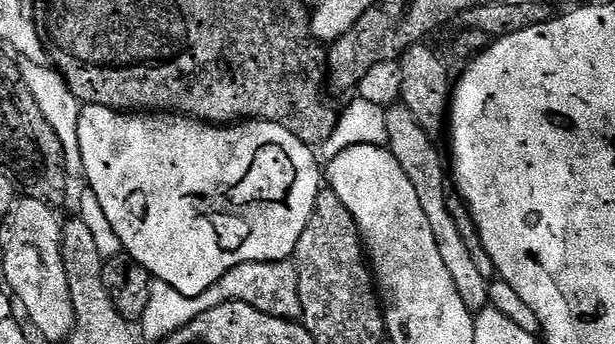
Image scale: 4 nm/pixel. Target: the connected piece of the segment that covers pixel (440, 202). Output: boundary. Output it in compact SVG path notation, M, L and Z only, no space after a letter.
M396 104L386 107L386 111L386 149L390 150L397 164L405 168L405 176L409 176L409 181L417 191L417 200L421 200L421 209L429 219L429 228L433 228L433 240L437 240L441 260L449 276L453 276L453 284L457 284L457 293L461 295L461 300L465 300L465 308L469 308L472 312L481 311L489 304L489 278L481 272L481 268L476 267L476 262L472 261L468 249L465 248L464 237L461 236L456 221L450 215L447 203L449 174L445 169L444 155L443 158L439 155L439 150L435 147L436 139L427 134L425 128L421 128L421 124L417 124L417 119L414 118L413 112L409 112L407 106Z

